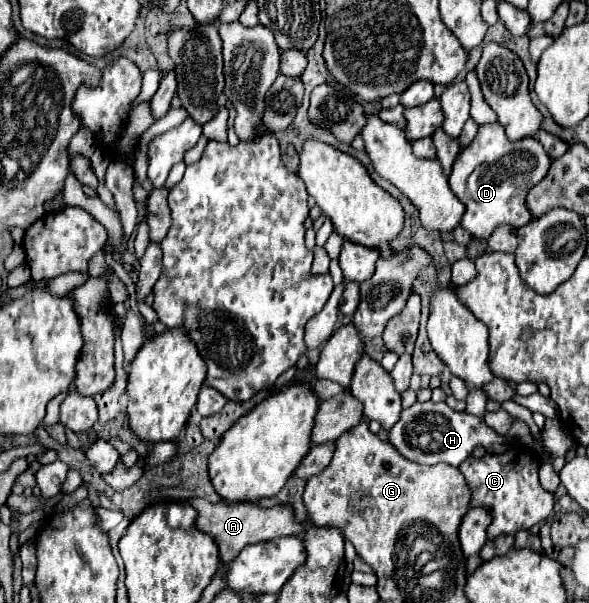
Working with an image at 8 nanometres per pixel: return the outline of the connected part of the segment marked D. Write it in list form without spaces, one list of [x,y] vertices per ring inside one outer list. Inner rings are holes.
[[[500,124],[480,126],[476,140],[460,152],[460,158],[452,166],[450,188],[466,206],[466,214],[460,222],[474,238],[488,240],[498,226],[522,228],[532,220],[526,206],[528,188],[540,184],[550,168],[550,156],[544,152],[536,138],[522,138],[510,142]]]

